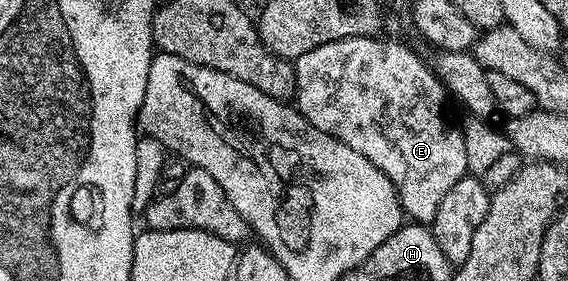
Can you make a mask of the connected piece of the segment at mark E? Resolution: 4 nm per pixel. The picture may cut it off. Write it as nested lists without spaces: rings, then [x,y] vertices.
[[[382,35],[349,37],[332,43],[324,43],[312,51],[300,55],[293,62],[293,67],[298,112],[304,115],[304,119],[308,119],[308,123],[312,123],[312,127],[320,127],[320,131],[340,139],[340,143],[348,143],[348,147],[352,147],[352,151],[360,151],[360,155],[364,155],[364,159],[368,159],[373,165],[380,167],[380,171],[384,171],[384,175],[388,175],[388,179],[396,187],[398,198],[402,204],[402,212],[407,218],[422,219],[425,213],[426,216],[432,215],[440,207],[440,199],[444,199],[444,195],[448,195],[448,191],[452,187],[456,187],[459,179],[467,176],[465,155],[462,152],[461,132],[454,130],[453,133],[446,126],[446,117],[442,114],[442,108],[446,105],[446,99],[448,100],[448,93],[442,88],[442,83],[434,73],[433,68],[427,62],[425,65],[408,46],[401,45],[398,41],[385,41]]]

